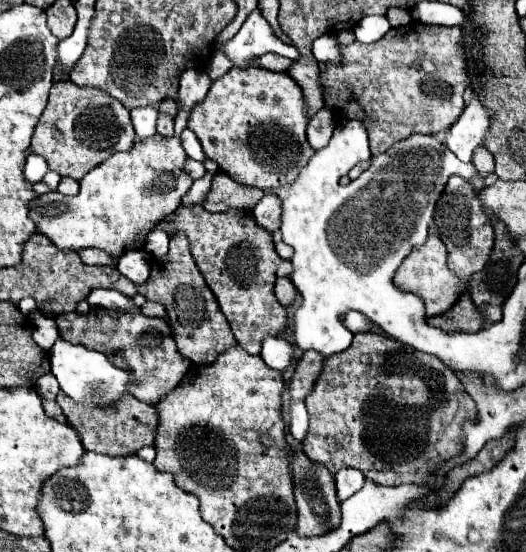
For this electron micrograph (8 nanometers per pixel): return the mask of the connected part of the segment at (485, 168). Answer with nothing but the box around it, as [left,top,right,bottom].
[472,146,494,174]

